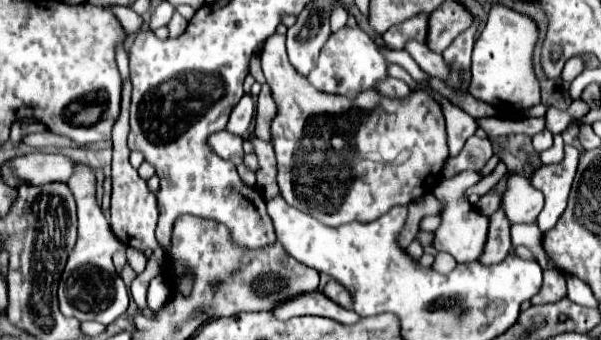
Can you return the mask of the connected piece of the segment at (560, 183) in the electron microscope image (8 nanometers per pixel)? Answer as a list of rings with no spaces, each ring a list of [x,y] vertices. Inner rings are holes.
[[[571,145],[565,147],[565,159],[557,165],[541,165],[533,177],[531,183],[544,195],[543,211],[537,217],[537,225],[541,233],[555,227],[557,219],[567,207],[567,195],[571,189],[571,181],[577,171],[579,151]]]

